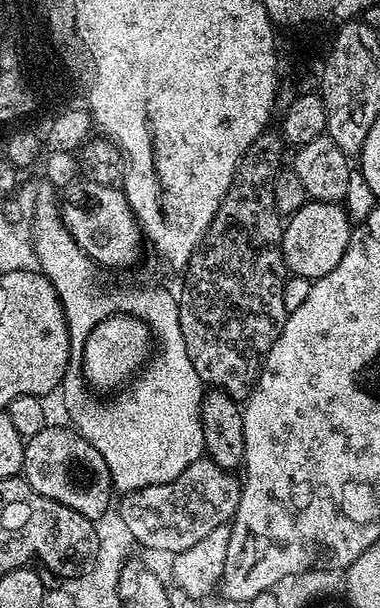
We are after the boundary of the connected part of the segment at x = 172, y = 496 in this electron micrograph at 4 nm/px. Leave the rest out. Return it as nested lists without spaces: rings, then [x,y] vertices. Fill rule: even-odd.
[[[202,457],[185,468],[184,472],[173,482],[161,485],[149,485],[143,490],[124,493],[117,504],[123,520],[128,525],[137,544],[146,551],[164,550],[177,555],[189,550],[215,528],[228,525],[235,517],[237,504],[240,502],[242,483],[240,479],[228,470],[221,469],[217,463],[207,457]]]

